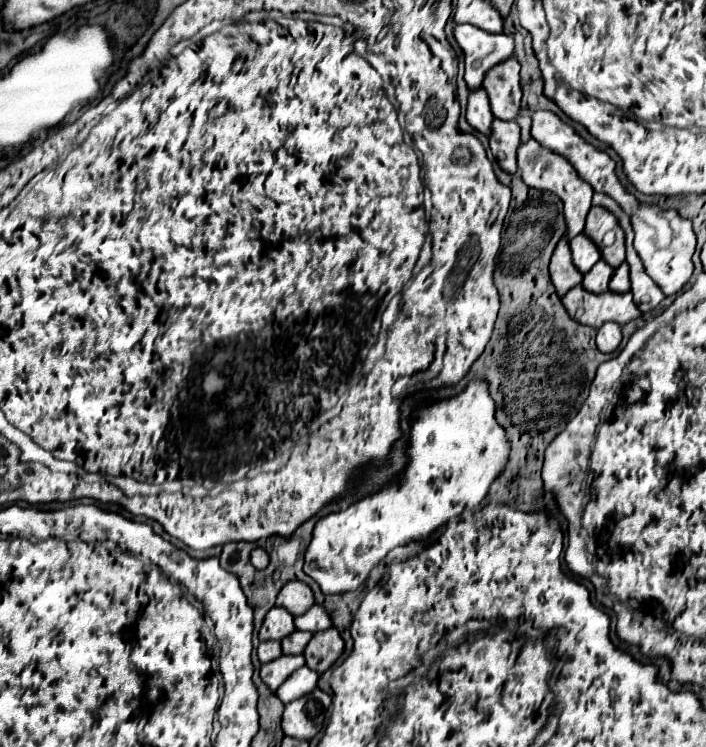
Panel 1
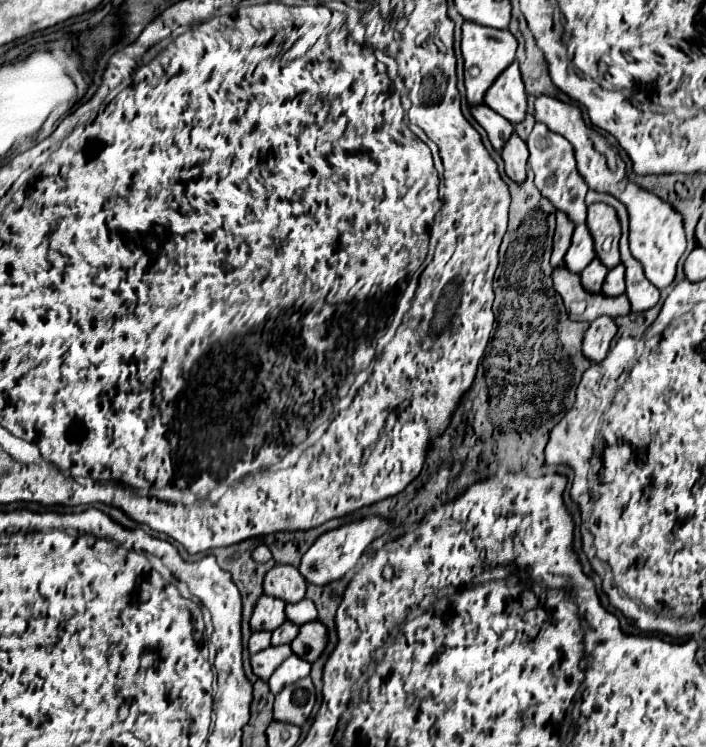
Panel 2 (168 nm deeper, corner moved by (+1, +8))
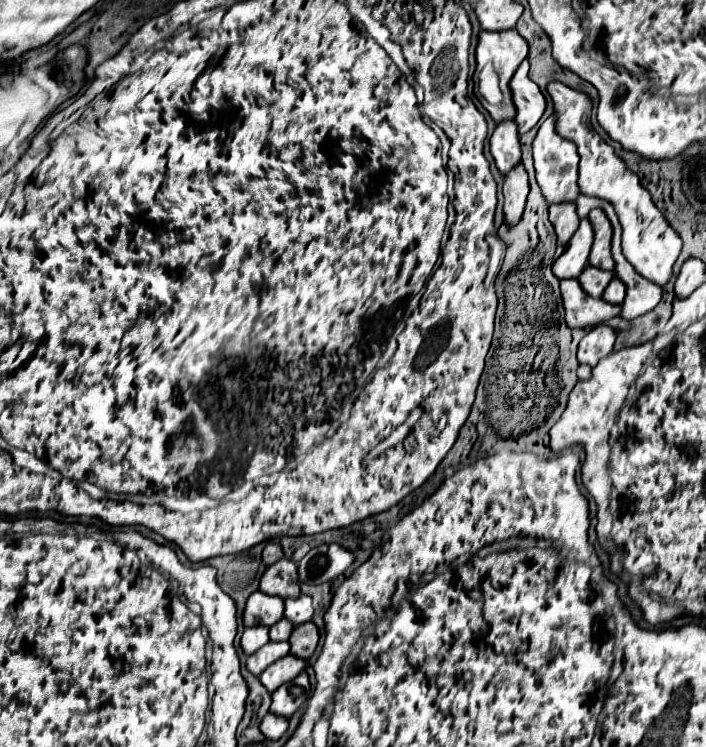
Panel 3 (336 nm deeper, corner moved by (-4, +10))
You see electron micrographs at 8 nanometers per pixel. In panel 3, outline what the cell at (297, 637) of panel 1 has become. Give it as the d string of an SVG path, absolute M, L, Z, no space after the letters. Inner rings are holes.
M282 618L278 624L270 626L270 642L282 642L282 640L288 640L290 634L292 634L292 628L294 628L294 626L292 626L286 618Z

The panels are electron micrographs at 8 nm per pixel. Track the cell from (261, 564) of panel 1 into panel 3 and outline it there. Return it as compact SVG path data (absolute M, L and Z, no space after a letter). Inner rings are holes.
M268 542L268 544L266 544L266 548L264 548L264 552L262 552L262 560L264 560L264 564L266 564L266 566L274 564L274 562L276 562L276 560L280 560L282 556L284 556L282 546L280 546L280 544L276 544L276 542Z

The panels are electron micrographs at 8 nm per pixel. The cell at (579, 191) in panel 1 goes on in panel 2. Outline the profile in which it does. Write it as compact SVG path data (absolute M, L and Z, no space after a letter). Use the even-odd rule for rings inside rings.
M535 124L533 132L527 138L529 146L529 160L527 164L531 166L535 174L535 186L543 196L547 196L557 210L565 212L569 220L579 226L585 222L587 216L587 204L585 204L585 194L589 192L589 186L581 178L575 166L575 156L573 156L573 146L559 134L551 132L545 124Z

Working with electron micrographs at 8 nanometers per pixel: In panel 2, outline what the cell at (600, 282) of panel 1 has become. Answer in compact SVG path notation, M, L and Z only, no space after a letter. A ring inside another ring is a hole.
M597 258L581 272L581 284L585 290L591 292L601 292L603 280L607 276L607 266L603 266L603 262L599 262Z

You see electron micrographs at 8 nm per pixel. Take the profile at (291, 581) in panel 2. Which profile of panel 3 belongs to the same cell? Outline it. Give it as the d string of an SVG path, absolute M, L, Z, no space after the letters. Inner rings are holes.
M282 558L272 566L268 566L260 580L260 592L270 596L280 596L280 598L300 596L296 564L288 558Z

